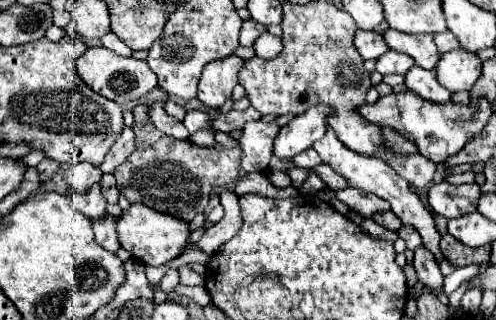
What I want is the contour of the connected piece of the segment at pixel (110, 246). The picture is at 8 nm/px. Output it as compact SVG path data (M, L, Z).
M108 215L106 221L102 225L96 225L94 227L94 233L96 233L96 243L112 253L116 253L122 245L118 241L118 233L116 233L116 223L112 221L112 217Z

